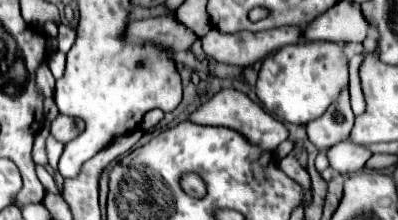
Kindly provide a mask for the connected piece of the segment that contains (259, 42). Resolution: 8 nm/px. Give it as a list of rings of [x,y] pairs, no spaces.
[[[281,26],[279,30],[263,30],[259,34],[247,30],[241,30],[239,34],[223,34],[211,28],[201,38],[203,50],[211,60],[237,66],[249,66],[287,44],[297,44],[299,40],[303,40],[301,26]]]

